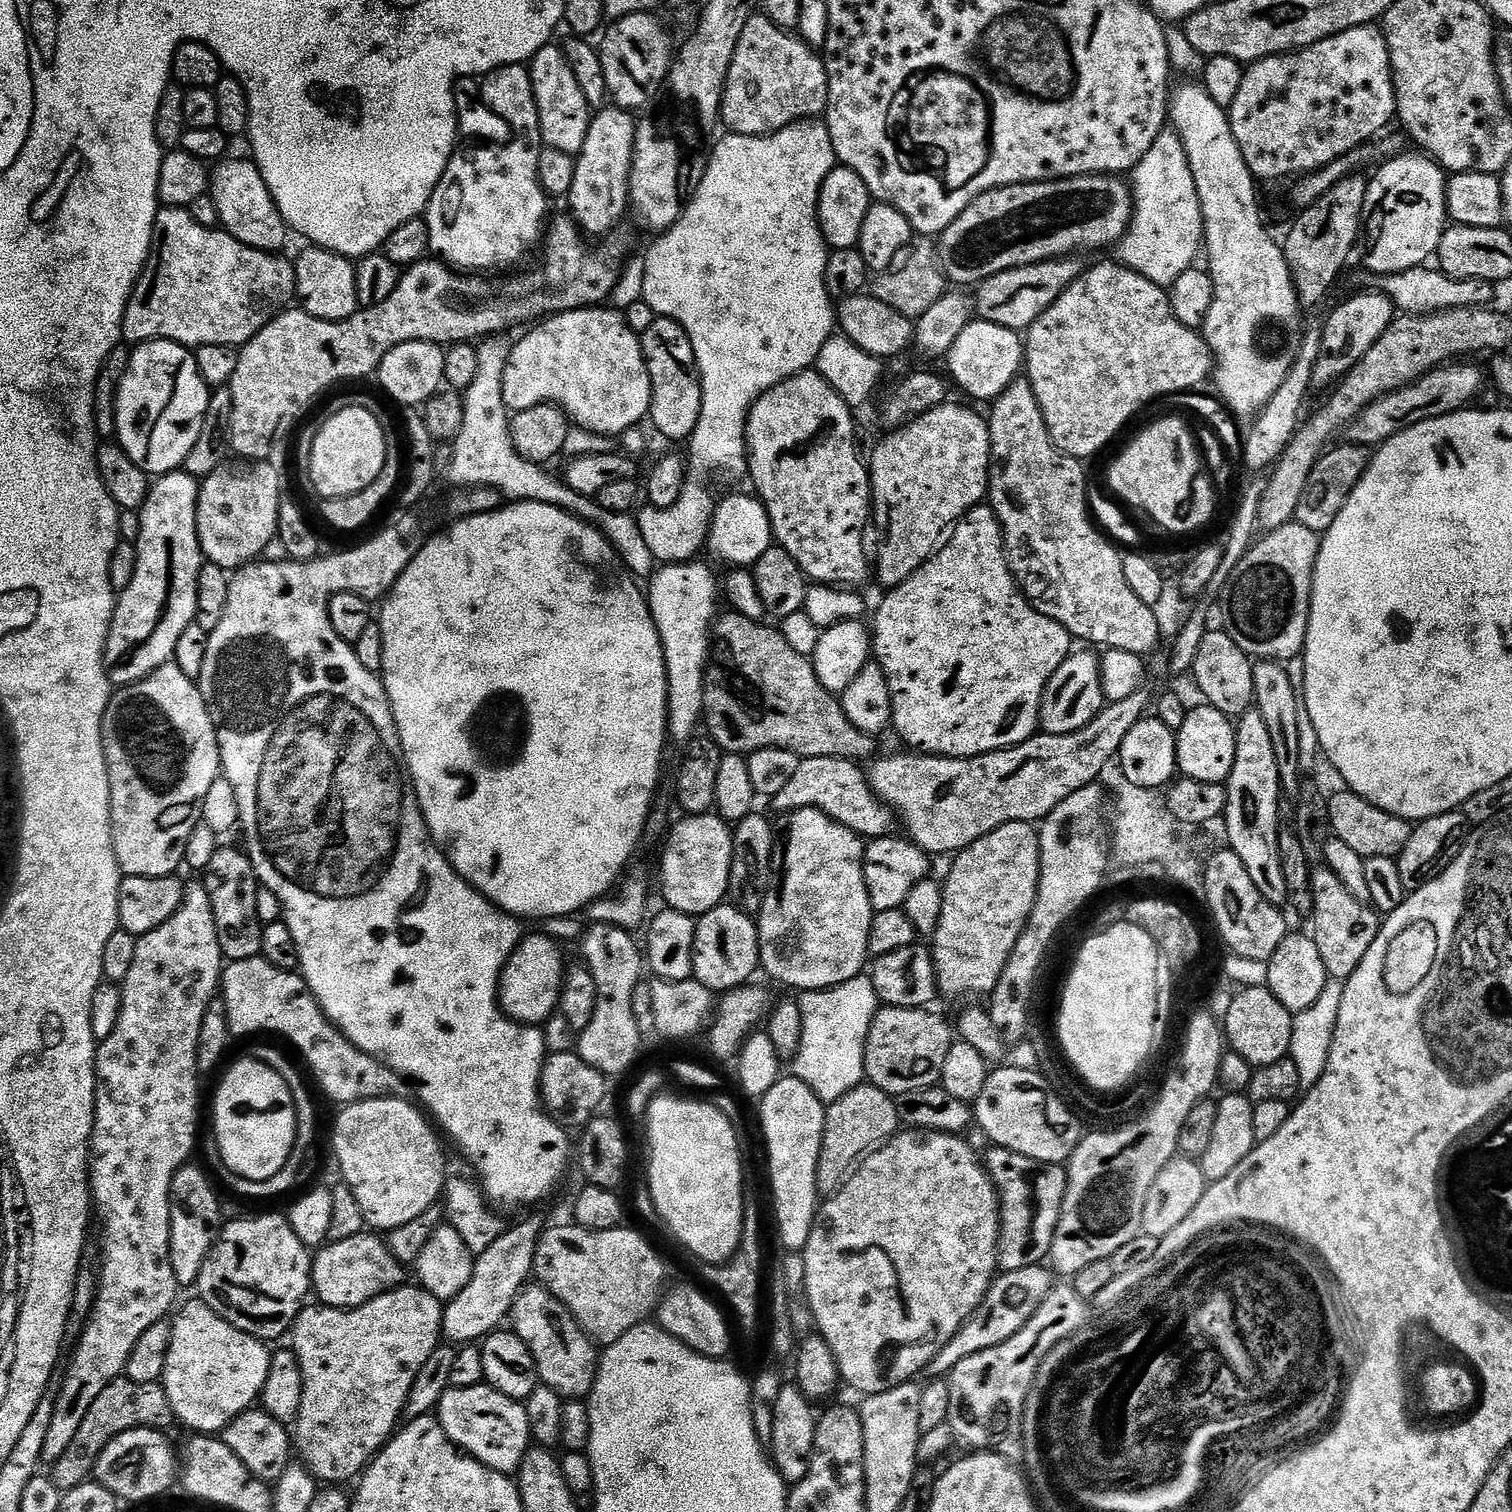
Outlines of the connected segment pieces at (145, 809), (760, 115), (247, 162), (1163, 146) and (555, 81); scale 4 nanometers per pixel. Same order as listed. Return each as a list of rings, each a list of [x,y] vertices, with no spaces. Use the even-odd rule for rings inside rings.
[[[169,662],[162,665],[159,670],[139,680],[137,684],[130,684],[126,688],[119,689],[108,703],[108,709],[104,715],[104,755],[108,758],[108,777],[112,783],[112,835],[116,845],[116,857],[120,863],[121,873],[128,878],[143,878],[145,880],[159,880],[173,875],[176,867],[185,863],[185,845],[191,838],[192,831],[201,821],[201,805],[214,782],[221,779],[222,761],[220,758],[220,738],[218,725],[210,711],[209,701],[205,693],[197,684],[176,665]]]
[[[753,14],[742,26],[742,38],[734,50],[728,74],[722,81],[720,118],[729,133],[738,136],[770,136],[797,120],[816,118],[828,108],[828,72],[823,59],[799,35],[779,28],[768,16]]]
[[[225,159],[217,163],[210,172],[210,200],[220,215],[223,231],[229,232],[238,242],[251,248],[273,254],[281,251],[280,247],[290,237],[290,229],[285,224],[262,174],[256,169],[251,159]]]
[[[1165,130],[1154,138],[1154,146],[1146,150],[1130,173],[1130,187],[1134,197],[1134,215],[1118,245],[1119,259],[1125,268],[1142,274],[1142,278],[1165,290],[1171,289],[1172,284],[1197,263],[1196,255],[1199,252],[1201,255],[1204,238],[1204,215],[1198,190],[1179,134]]]
[[[551,43],[538,50],[530,62],[530,71],[543,143],[554,150],[580,153],[588,133],[590,105],[586,102],[586,94],[582,94],[582,86],[578,86],[578,78],[574,78],[574,70],[570,70],[563,47]]]

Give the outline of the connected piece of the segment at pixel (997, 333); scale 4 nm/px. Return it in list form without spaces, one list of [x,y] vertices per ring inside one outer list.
[[[973,319],[958,334],[954,346],[948,351],[946,363],[956,384],[976,400],[995,401],[1021,375],[1026,360],[1026,344],[1021,333],[1014,328],[1003,328],[988,320]]]

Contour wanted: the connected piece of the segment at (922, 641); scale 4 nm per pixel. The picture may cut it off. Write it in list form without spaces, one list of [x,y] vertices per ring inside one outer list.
[[[981,506],[973,508],[968,513],[966,519],[957,527],[956,533],[950,538],[950,542],[938,553],[934,559],[929,560],[923,568],[920,568],[909,580],[905,580],[903,584],[898,588],[893,588],[887,593],[888,597],[880,604],[880,613],[876,616],[876,632],[874,628],[874,656],[878,661],[881,670],[884,672],[884,677],[888,680],[888,689],[892,695],[892,722],[891,727],[896,728],[896,732],[909,744],[909,749],[915,750],[920,754],[927,754],[929,756],[942,756],[945,758],[951,758],[954,760],[971,760],[973,756],[991,756],[993,752],[1007,752],[1009,750],[1019,749],[1019,744],[1024,744],[1032,735],[1036,732],[1036,727],[1039,729],[1042,724],[1042,709],[1045,707],[1044,704],[1044,691],[1048,688],[1048,683],[1056,676],[1056,671],[1059,668],[1063,669],[1067,665],[1070,657],[1073,655],[1074,649],[1074,637],[1067,632],[1064,627],[1058,622],[1054,622],[1050,618],[1046,618],[1040,611],[1032,607],[1029,604],[1024,593],[1020,590],[1020,585],[1016,583],[1016,577],[1012,575],[1012,566],[1008,562],[1008,554],[1006,551],[1006,545],[1004,543],[1004,528],[1000,524],[1000,520],[996,517],[996,512],[990,506]]]

